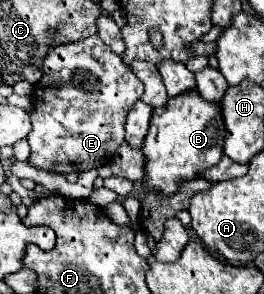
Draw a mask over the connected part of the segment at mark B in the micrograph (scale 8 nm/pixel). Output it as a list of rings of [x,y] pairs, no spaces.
[[[197,90],[171,98],[163,108],[153,110],[151,128],[145,136],[141,152],[145,156],[145,180],[143,186],[149,192],[157,192],[161,198],[171,198],[183,182],[199,178],[199,174],[223,156],[225,124],[217,102],[207,102]]]

